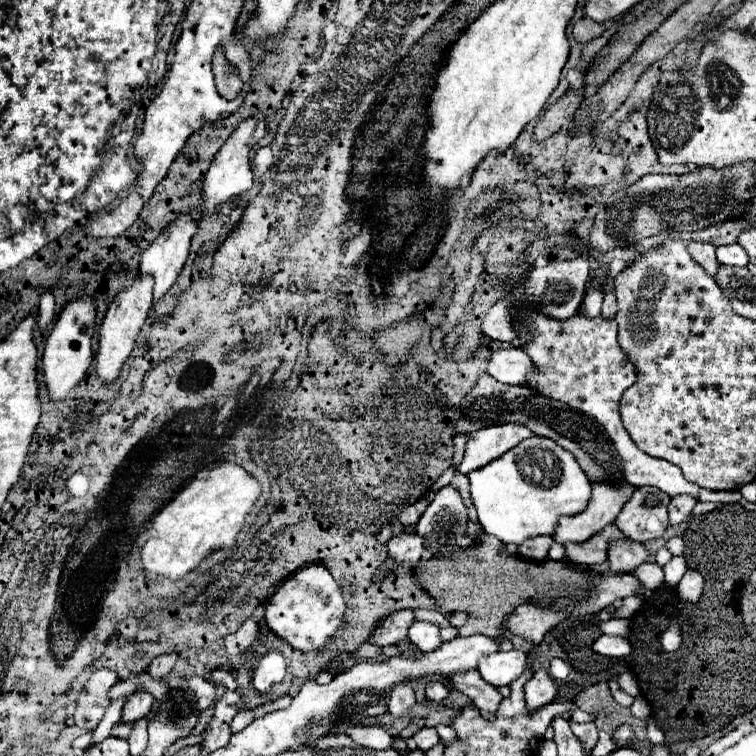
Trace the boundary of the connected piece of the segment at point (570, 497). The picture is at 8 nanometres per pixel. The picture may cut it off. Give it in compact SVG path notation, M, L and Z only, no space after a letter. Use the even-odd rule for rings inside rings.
M542 436L520 442L502 458L486 464L486 468L470 472L468 478L472 502L484 532L516 546L540 534L552 536L558 520L584 512L592 496L592 484L578 466L576 456Z

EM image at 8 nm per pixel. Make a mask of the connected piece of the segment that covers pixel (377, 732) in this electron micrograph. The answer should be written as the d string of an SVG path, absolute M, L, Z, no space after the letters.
M354 724L352 728L346 730L348 736L352 736L358 744L376 748L376 750L388 750L394 746L394 738L382 728L382 726L362 726Z

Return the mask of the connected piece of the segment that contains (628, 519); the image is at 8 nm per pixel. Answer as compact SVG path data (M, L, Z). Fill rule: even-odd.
M652 486L636 488L616 518L618 528L634 542L660 538L668 528L670 496Z

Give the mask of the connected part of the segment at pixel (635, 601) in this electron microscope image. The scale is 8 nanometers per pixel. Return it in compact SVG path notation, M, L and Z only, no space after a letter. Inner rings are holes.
M634 595L623 599L623 605L616 609L612 618L614 619L630 619L644 603L643 596Z

